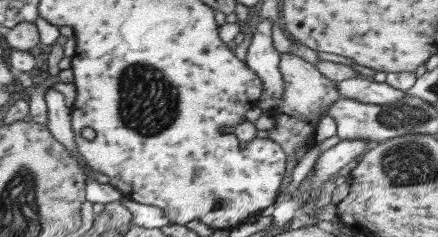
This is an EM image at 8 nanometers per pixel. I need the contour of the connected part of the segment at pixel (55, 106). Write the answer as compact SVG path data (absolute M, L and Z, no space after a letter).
M54 88L46 89L45 101L49 108L49 121L47 127L54 135L57 141L60 141L66 149L71 151L71 154L76 158L76 161L82 156L78 151L76 144L76 132L74 132L72 109L68 109L64 95Z

